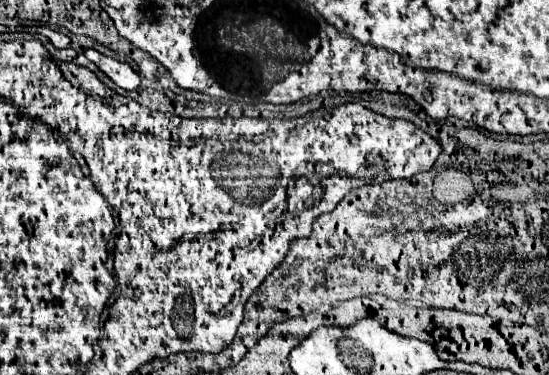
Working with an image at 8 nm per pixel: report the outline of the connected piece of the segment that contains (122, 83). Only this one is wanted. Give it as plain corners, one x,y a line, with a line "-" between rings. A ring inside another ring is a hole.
86,50
86,58
90,62
94,62
116,86
120,86
124,90
136,90
140,86
140,76
138,76
138,72
132,70
130,64
108,58
96,50

